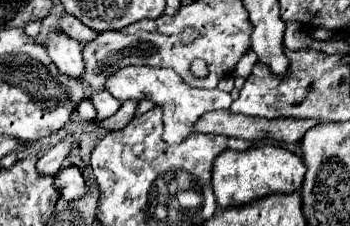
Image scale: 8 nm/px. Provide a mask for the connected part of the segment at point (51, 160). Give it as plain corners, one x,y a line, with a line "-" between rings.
68,135
62,143
58,143
56,147
52,147
44,157
38,159
36,167
40,175
56,175
56,171
62,169
62,161
66,157
66,153
72,149
74,145
74,135

